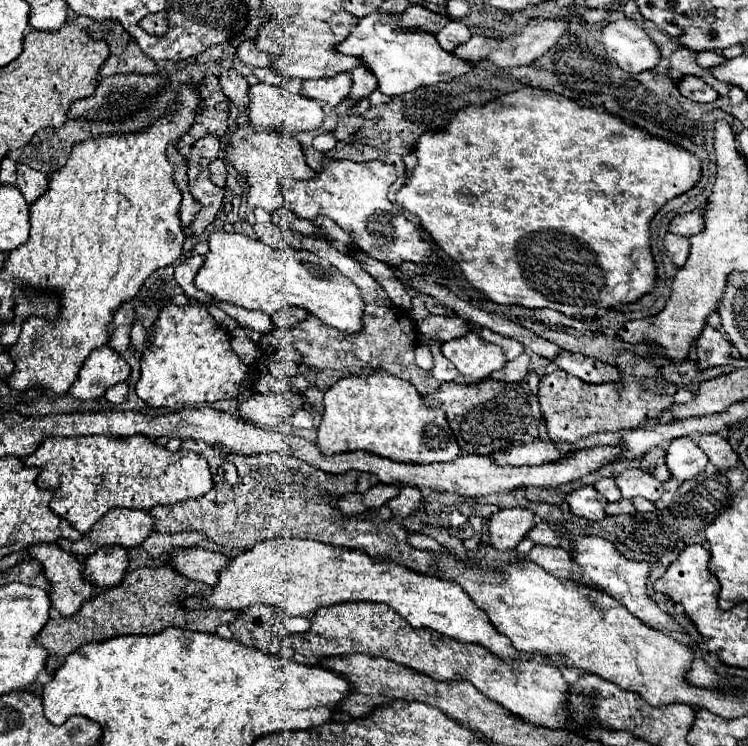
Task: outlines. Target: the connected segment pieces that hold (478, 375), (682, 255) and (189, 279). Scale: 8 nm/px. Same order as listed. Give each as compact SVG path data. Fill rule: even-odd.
M469 331L453 341L445 341L441 345L441 353L459 369L467 383L477 383L507 363L503 349L481 339L475 331Z
M667 233L667 237L665 237L667 253L677 267L685 265L687 257L689 257L689 245L691 245L689 237L681 237L681 235L675 235L675 233Z
M191 253L191 257L185 259L185 261L175 269L175 281L183 287L183 291L185 291L187 297L197 299L199 303L203 303L203 301L209 297L207 293L199 291L199 289L195 287L195 283L193 283L193 279L195 279L195 275L197 275L197 269L203 265L203 261L205 261L203 255Z

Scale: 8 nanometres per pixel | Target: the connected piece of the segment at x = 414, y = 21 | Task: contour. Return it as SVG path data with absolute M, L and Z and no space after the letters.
M409 5L409 9L403 15L399 15L399 27L403 31L417 29L427 33L437 33L441 31L441 27L445 27L445 23L449 23L449 17L437 15L421 5Z

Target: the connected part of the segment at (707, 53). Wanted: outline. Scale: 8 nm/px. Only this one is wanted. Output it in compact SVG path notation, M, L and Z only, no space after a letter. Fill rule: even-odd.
M704 50L697 53L697 62L703 68L717 67L727 59L723 55L717 55L712 50Z

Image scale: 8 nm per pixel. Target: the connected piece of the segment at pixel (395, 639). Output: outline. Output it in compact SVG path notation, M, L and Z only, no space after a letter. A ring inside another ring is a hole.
M345 601L331 607L321 607L315 611L309 631L289 635L289 639L295 653L301 653L313 661L349 653L365 653L373 657L387 657L437 681L465 679L513 715L549 729L561 721L561 711L565 707L567 681L561 677L559 669L545 663L545 659L499 659L495 653L477 643L461 643L457 639L443 637L433 629L413 629L391 607L379 603Z

